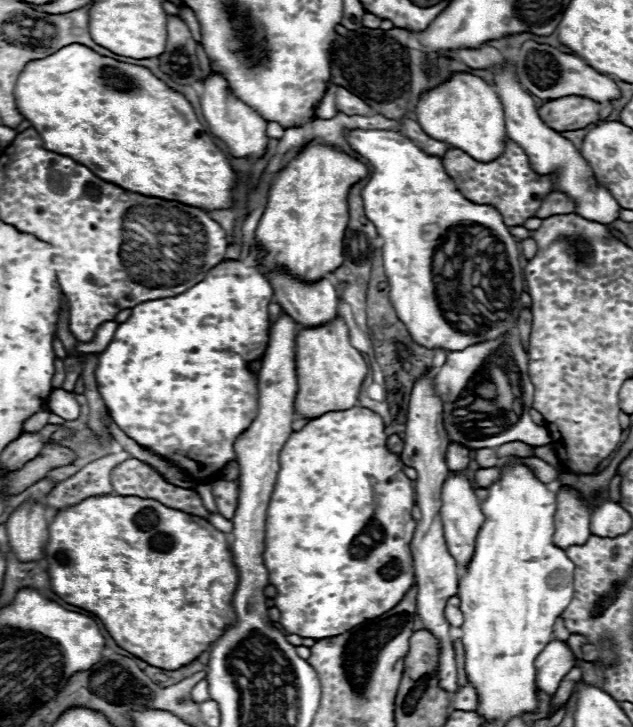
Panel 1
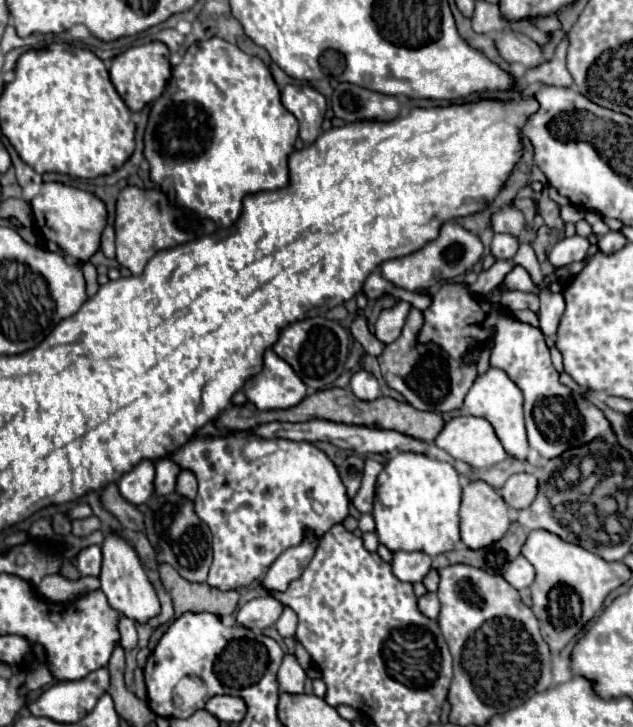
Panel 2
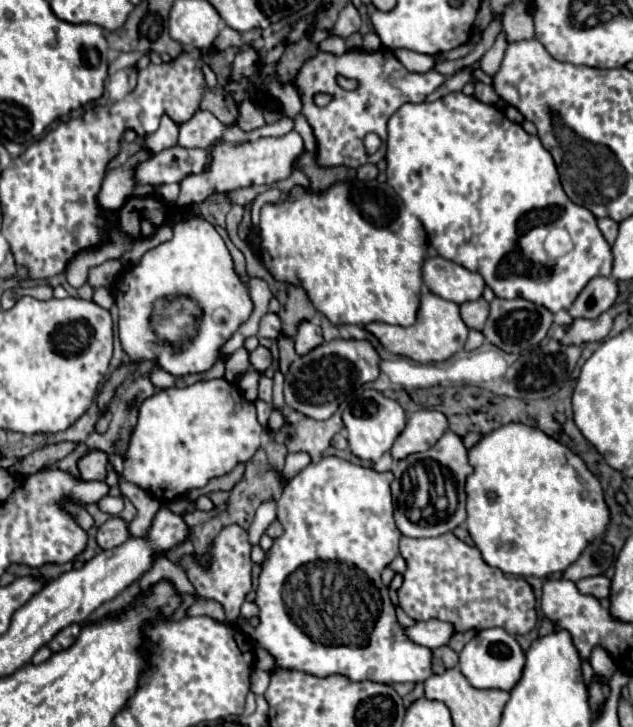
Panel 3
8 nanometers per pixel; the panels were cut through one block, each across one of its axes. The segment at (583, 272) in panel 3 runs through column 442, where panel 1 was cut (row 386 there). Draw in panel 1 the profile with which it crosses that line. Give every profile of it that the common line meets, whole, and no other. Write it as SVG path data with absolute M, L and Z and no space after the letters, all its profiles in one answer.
M222 260L220 264L216 264L206 274L206 278L202 282L198 282L190 290L178 294L176 298L158 298L158 300L148 300L148 302L142 302L142 304L134 306L132 316L126 322L118 324L118 330L116 330L112 342L98 356L98 366L94 370L100 396L104 398L104 404L108 406L108 414L118 424L118 428L126 436L130 436L138 446L142 446L142 448L154 452L156 456L164 458L164 462L178 466L184 474L192 476L194 480L202 482L202 480L208 480L208 478L216 478L220 474L220 470L228 462L236 460L234 440L242 432L246 432L248 426L252 424L252 420L256 418L258 374L250 368L250 362L260 360L264 356L264 352L266 352L266 346L268 346L268 324L270 324L270 320L268 320L268 304L270 304L270 300L272 300L272 286L254 266L246 266L240 260Z

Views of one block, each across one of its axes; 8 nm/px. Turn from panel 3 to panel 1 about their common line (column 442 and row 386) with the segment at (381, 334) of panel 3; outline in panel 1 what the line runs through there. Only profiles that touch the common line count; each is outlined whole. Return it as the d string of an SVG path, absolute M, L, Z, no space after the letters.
M336 316L332 322L322 326L302 326L296 336L296 372L296 412L302 416L318 418L326 412L342 412L358 404L358 394L368 374L368 364L350 344L350 332L342 316Z

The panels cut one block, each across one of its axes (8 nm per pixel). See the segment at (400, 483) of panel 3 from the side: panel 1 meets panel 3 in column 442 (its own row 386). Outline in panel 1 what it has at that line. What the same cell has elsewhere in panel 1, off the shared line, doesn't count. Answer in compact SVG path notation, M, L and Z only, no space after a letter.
M516 332L450 352L446 364L434 378L434 386L444 404L444 428L450 442L458 442L470 450L496 448L506 442L526 442L532 446L546 446L552 442L548 430L536 426L528 414L534 386L528 376L528 354Z

